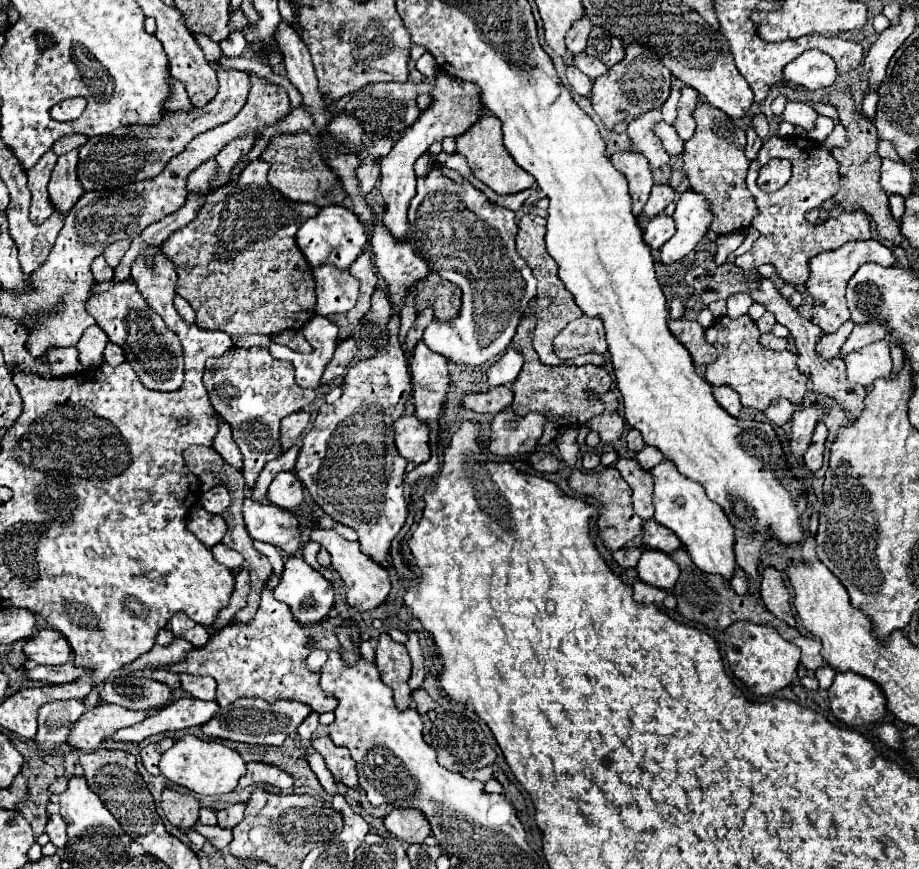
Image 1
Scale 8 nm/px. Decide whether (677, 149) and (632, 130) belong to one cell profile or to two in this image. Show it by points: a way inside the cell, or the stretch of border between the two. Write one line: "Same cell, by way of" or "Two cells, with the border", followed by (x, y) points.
Two cells, with the border (663, 120), (657, 123), (653, 130), (654, 134), (659, 137), (665, 151), (672, 156)

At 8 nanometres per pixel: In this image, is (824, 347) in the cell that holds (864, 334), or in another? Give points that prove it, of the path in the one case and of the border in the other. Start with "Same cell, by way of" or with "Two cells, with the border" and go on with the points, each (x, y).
Two cells, with the border (839, 357), (841, 349), (843, 348), (843, 345), (845, 344), (847, 337), (849, 337), (851, 331), (853, 331), (854, 326)

